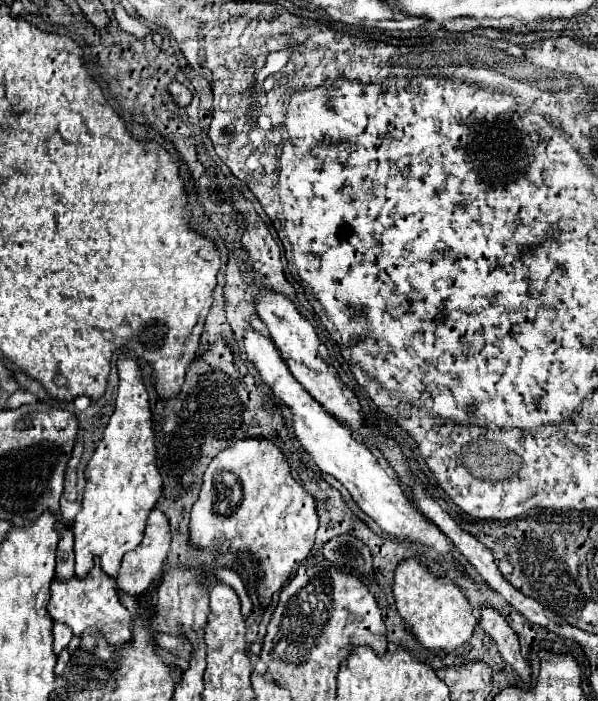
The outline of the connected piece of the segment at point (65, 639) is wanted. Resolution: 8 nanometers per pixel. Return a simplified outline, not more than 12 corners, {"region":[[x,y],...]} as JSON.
{"region":[[53,623],[55,637],[53,651],[61,651],[69,645],[73,633],[61,623]]}

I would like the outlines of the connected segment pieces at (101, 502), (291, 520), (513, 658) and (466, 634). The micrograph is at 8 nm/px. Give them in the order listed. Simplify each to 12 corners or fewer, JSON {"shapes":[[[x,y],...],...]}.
{"shapes":[[[119,355],[119,393],[85,467],[77,579],[115,577],[161,497],[149,395]],[[267,439],[203,475],[189,545],[249,553],[261,609],[311,551],[315,499]],[[491,607],[481,609],[481,629],[497,643],[501,659],[523,679],[531,675],[519,639]],[[401,561],[397,611],[427,649],[455,651],[477,617],[455,585]]]}

